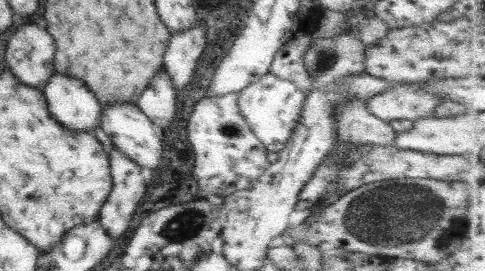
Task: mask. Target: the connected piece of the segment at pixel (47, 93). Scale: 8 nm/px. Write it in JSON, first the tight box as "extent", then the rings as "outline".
{"extent":[42,75,101,132],"outline":[[[52,75],[42,87],[42,95],[48,113],[58,121],[62,128],[71,131],[92,132],[99,126],[101,107],[98,100],[78,83],[64,75]]]}

